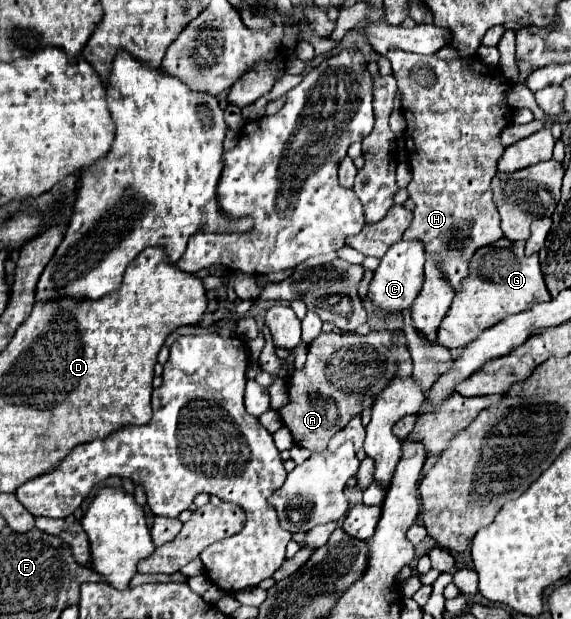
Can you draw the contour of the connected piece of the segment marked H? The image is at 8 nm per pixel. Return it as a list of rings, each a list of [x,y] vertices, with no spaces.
[[[444,46],[438,54],[432,56],[390,48],[386,58],[390,60],[392,74],[398,80],[402,112],[408,122],[404,132],[406,152],[412,166],[412,182],[408,184],[408,192],[416,208],[412,226],[404,232],[404,240],[420,240],[454,292],[458,292],[462,280],[468,276],[468,266],[474,252],[482,246],[492,246],[502,238],[500,214],[492,200],[490,180],[496,174],[496,162],[504,152],[500,134],[514,116],[514,108],[506,102],[506,92],[512,86],[498,66],[484,64],[478,58],[460,58],[454,46]]]

